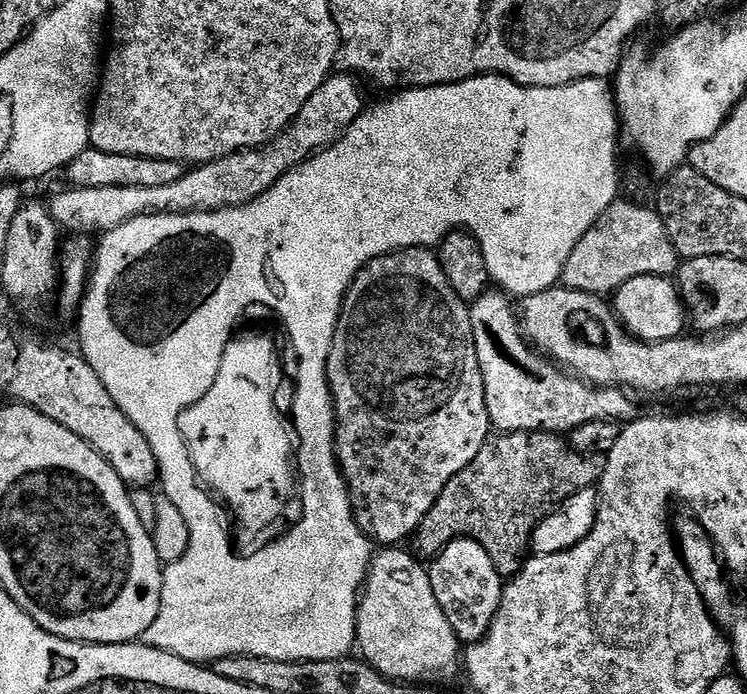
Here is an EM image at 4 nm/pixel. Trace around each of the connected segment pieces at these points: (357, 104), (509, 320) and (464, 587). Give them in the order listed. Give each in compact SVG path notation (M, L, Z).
M352 74L329 76L322 86L318 86L318 90L314 90L314 94L310 94L310 98L306 98L302 110L298 110L298 114L290 122L286 131L281 132L276 139L271 140L269 144L263 144L260 148L250 148L247 152L235 152L221 160L193 167L191 170L185 171L184 176L178 178L178 182L174 182L170 186L69 187L68 192L60 192L52 202L50 201L52 217L61 229L76 228L72 230L87 230L89 233L97 231L96 233L103 234L113 232L115 228L134 218L149 216L155 212L217 212L219 208L237 208L243 204L249 204L251 200L256 200L262 194L266 194L266 190L270 190L270 186L274 186L278 182L278 178L282 178L292 168L300 167L304 161L315 156L317 152L331 148L344 135L344 131L359 118L360 113L366 107L364 96L360 93L360 88L356 83L358 83L357 77Z
M487 290L473 301L470 304L470 322L478 366L484 379L488 422L497 433L570 434L578 426L586 426L586 422L631 422L637 419L638 411L632 401L635 399L627 391L597 388L577 380L531 347L520 331L517 309L503 291Z
M452 540L431 561L428 577L430 586L434 586L434 598L438 598L438 606L442 606L442 614L446 614L450 626L454 626L454 634L459 638L461 645L477 644L488 633L494 616L498 614L506 583L505 577L500 575L494 562L490 562L490 554L486 554L486 550L482 550L482 546L473 540Z

